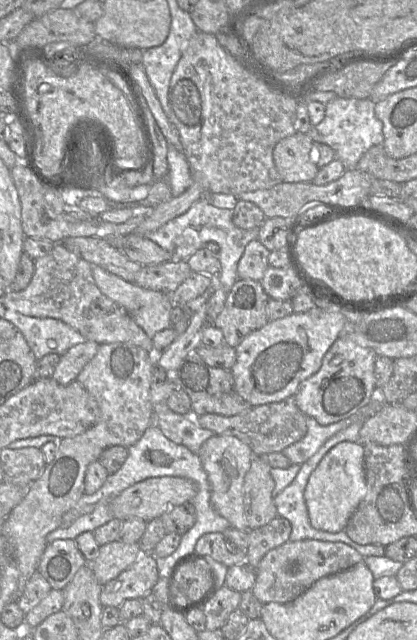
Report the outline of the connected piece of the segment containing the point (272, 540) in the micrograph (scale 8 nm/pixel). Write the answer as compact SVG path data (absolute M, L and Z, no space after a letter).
M276 516L268 524L252 529L248 532L249 544L246 554L246 563L253 569L259 565L262 558L272 549L290 541L290 522Z

